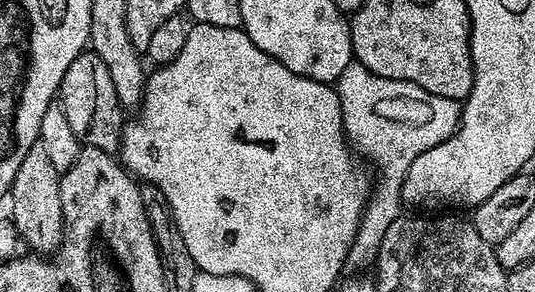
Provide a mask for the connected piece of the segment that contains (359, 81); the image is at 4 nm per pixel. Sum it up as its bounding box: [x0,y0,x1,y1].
[336,63,462,271]

